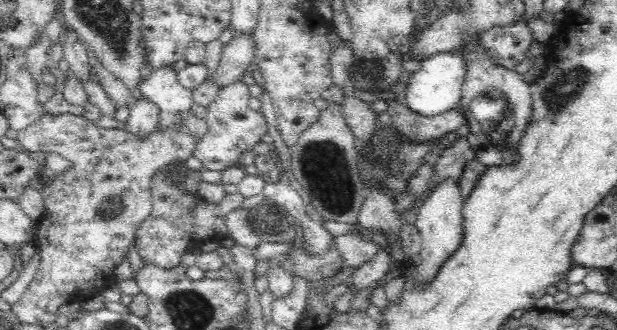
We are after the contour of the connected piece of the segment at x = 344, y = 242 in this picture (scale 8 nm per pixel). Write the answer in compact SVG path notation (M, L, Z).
M352 233L334 237L334 243L345 264L353 271L368 264L379 251L372 239L364 239Z

